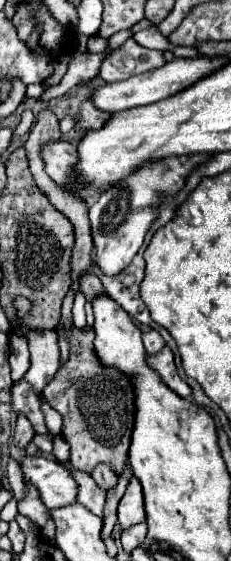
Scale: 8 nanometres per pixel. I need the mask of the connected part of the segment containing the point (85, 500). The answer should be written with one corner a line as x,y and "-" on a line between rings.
70,470
74,480
80,486
80,494
78,494
78,502
82,506
86,506
86,510
90,510
92,514
96,514
98,518
104,518
102,508
104,508
104,498
106,498
106,490
98,488
98,484
92,480
92,476
88,472
80,472
80,470

